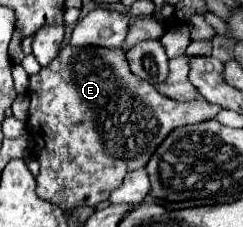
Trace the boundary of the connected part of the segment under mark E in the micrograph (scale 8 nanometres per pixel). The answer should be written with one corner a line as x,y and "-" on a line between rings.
64,46
60,56
48,68
42,68
38,74
30,76
28,134
34,142
34,158
40,164
36,194
62,210
96,206
108,200
110,192
122,184
128,172
144,168
152,152
156,152
164,136
168,136
174,128
210,120
220,110
222,108
208,104
204,98
176,102
162,96
152,84
130,72
124,50
108,50
100,46

